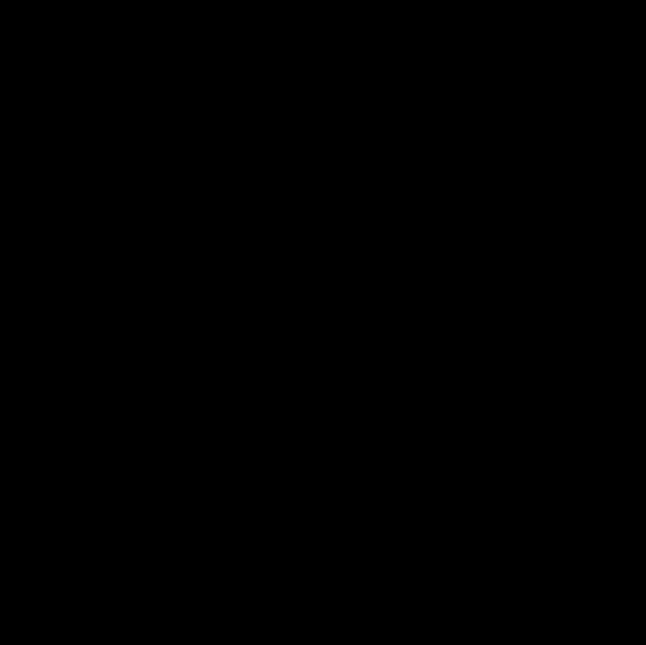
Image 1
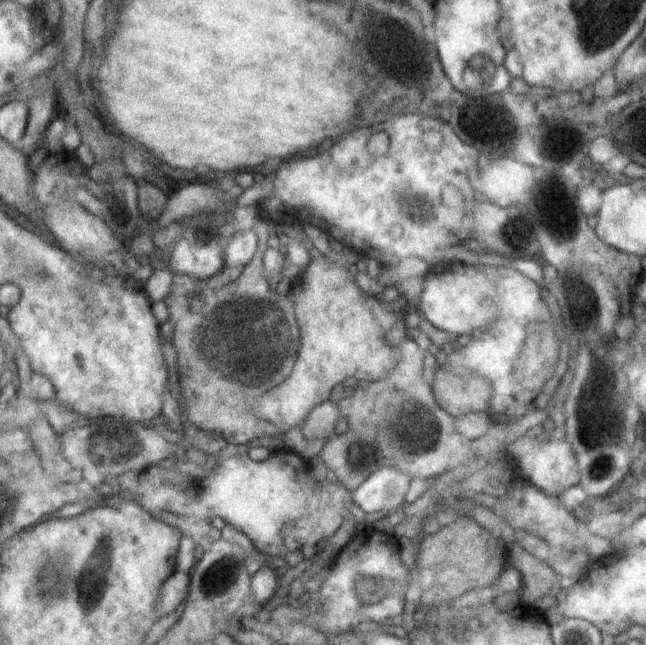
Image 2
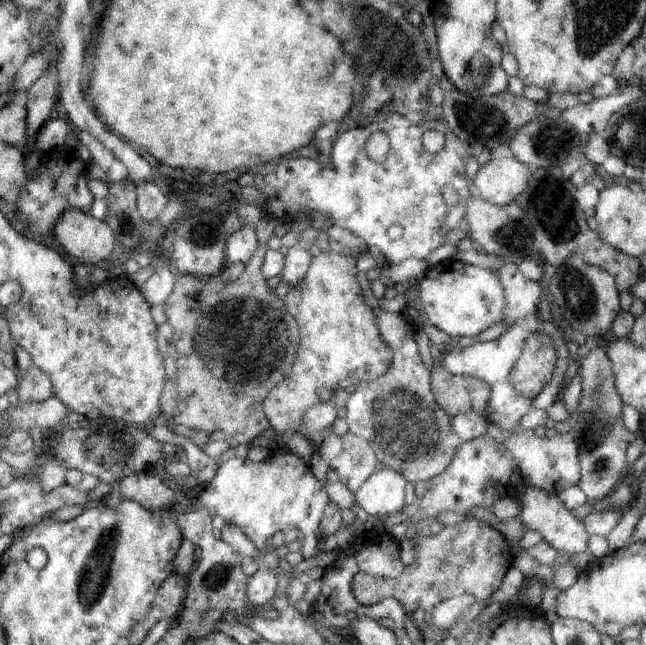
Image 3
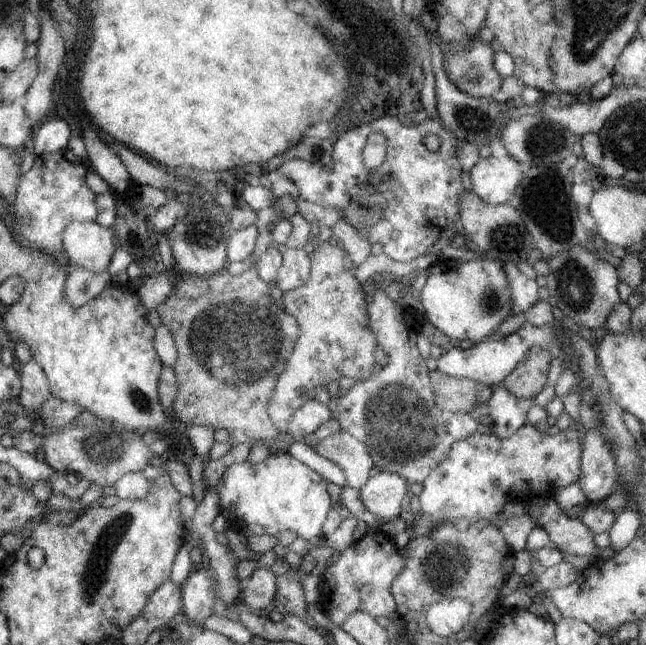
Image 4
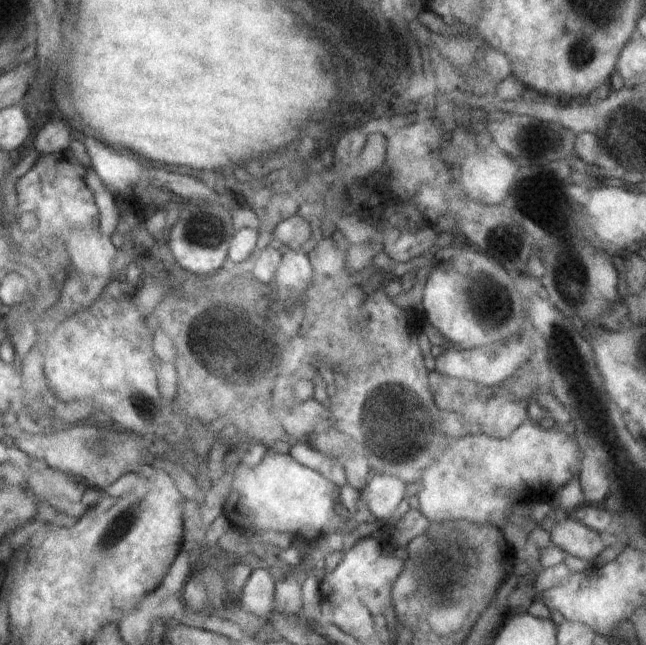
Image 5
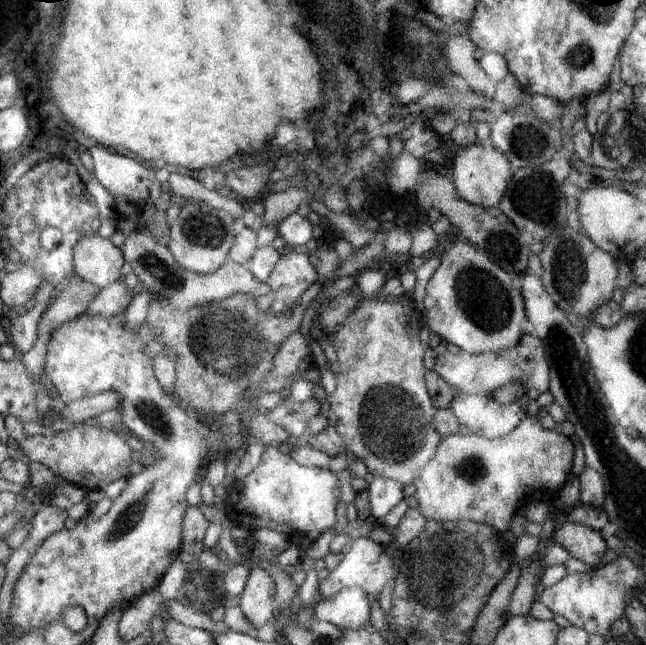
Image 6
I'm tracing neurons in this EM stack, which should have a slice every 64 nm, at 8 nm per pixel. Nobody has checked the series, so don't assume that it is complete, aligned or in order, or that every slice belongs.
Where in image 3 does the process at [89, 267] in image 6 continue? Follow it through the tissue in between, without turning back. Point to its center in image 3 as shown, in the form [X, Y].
[85, 240]

